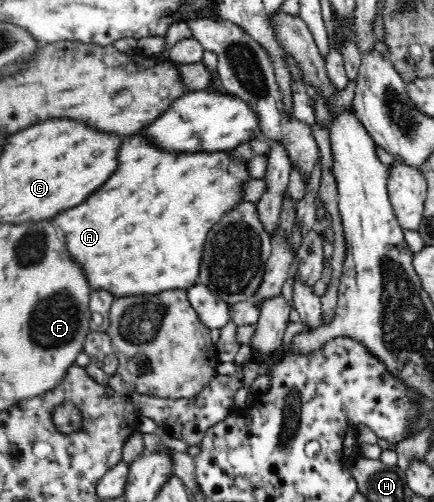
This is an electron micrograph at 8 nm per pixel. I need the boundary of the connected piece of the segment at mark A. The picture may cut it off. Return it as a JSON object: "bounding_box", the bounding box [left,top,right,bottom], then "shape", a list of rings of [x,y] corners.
{"bounding_box":[51,134,249,298],"shape":[[[136,134],[124,137],[117,152],[117,170],[77,208],[51,218],[61,228],[67,252],[83,264],[91,290],[107,290],[115,298],[154,295],[196,284],[201,252],[211,226],[235,204],[241,203],[241,186],[249,180],[246,163],[231,159],[229,152],[169,153],[157,149],[149,139]]]}

